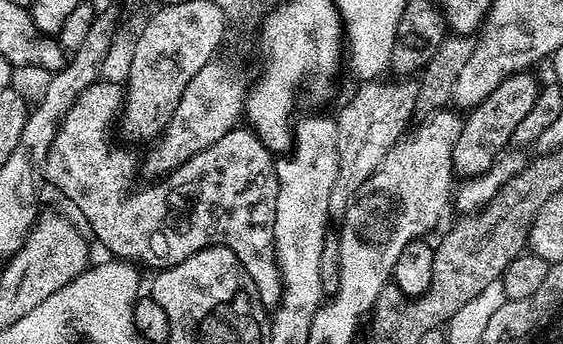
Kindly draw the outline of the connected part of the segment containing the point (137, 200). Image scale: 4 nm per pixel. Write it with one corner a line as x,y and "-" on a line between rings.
98,79
91,87
84,89
77,96
77,101
65,113
65,118
61,120
61,127
57,130
55,139
49,148
49,155
45,159
43,166
43,177
46,182
50,181
79,212
85,216
85,221
89,224
88,232
97,236
97,241
106,249
106,254
112,255
114,258
136,263
138,266
153,269
152,271
160,271
162,269
170,269
179,263
183,263
183,259
187,259
191,255
195,255
199,251
203,251
209,245
222,245
231,251
235,251
235,255
239,259
239,263
243,263
243,267
247,271
247,275
251,275
251,279
255,283
255,287
259,291
259,299
265,304
266,310
272,311
277,308
279,299
281,298
281,272
277,266
277,252
275,251
275,243
273,242
273,228
275,227
275,199
277,198
277,166
275,164
274,154
269,152
262,141
259,140
256,133
248,127
238,127
232,129
227,135
223,135
223,139
219,139
219,143
215,143
211,147
207,147
203,151
199,151
199,155
195,155
191,159
187,159
181,166
173,170
168,177
158,180
156,183
149,183
146,189
141,189
138,193
133,193
133,180
136,179
137,173
139,177
139,157
136,157
129,149
113,149
113,133
109,128
114,128
115,122
120,118
121,107
125,104
125,91
120,84
117,85
113,81
105,81

